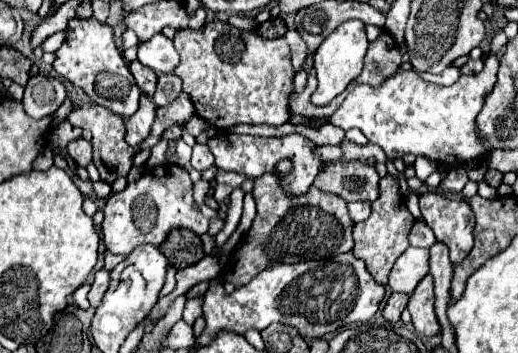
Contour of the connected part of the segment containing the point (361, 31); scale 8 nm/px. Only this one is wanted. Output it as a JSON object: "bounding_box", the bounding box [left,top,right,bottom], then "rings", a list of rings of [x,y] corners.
{"bounding_box":[311,19,367,105],"rings":[[[357,19],[345,21],[345,25],[337,27],[323,43],[321,47],[315,51],[315,73],[317,73],[317,89],[311,95],[311,103],[313,105],[327,105],[331,103],[341,91],[345,91],[345,87],[359,77],[361,69],[363,69],[363,57],[365,57],[365,49],[367,49],[367,37],[365,37],[365,25]]]}

